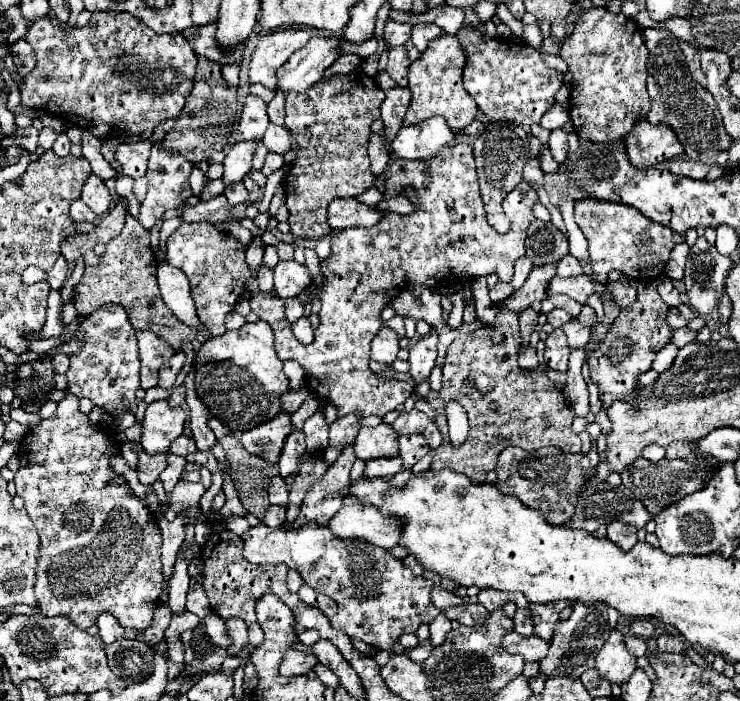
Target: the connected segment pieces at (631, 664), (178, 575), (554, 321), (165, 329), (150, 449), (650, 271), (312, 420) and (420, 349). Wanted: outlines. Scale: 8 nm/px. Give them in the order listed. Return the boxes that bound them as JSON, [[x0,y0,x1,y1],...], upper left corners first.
[[594,629,636,685],[170,543,200,613],[548,309,570,329],[72,211,200,351],[142,401,186,453],[574,197,684,283],[304,413,328,455],[408,333,438,383]]

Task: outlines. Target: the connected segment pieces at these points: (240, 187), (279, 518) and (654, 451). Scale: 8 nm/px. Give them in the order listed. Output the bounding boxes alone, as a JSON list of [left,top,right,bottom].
[[224,183,248,205],[262,507,286,527],[641,445,665,461]]

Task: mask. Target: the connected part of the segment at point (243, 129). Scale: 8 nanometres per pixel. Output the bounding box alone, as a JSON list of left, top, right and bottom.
[236,95,270,141]

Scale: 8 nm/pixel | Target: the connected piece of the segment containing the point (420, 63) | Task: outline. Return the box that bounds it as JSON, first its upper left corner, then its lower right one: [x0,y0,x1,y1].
[402,35,478,131]

